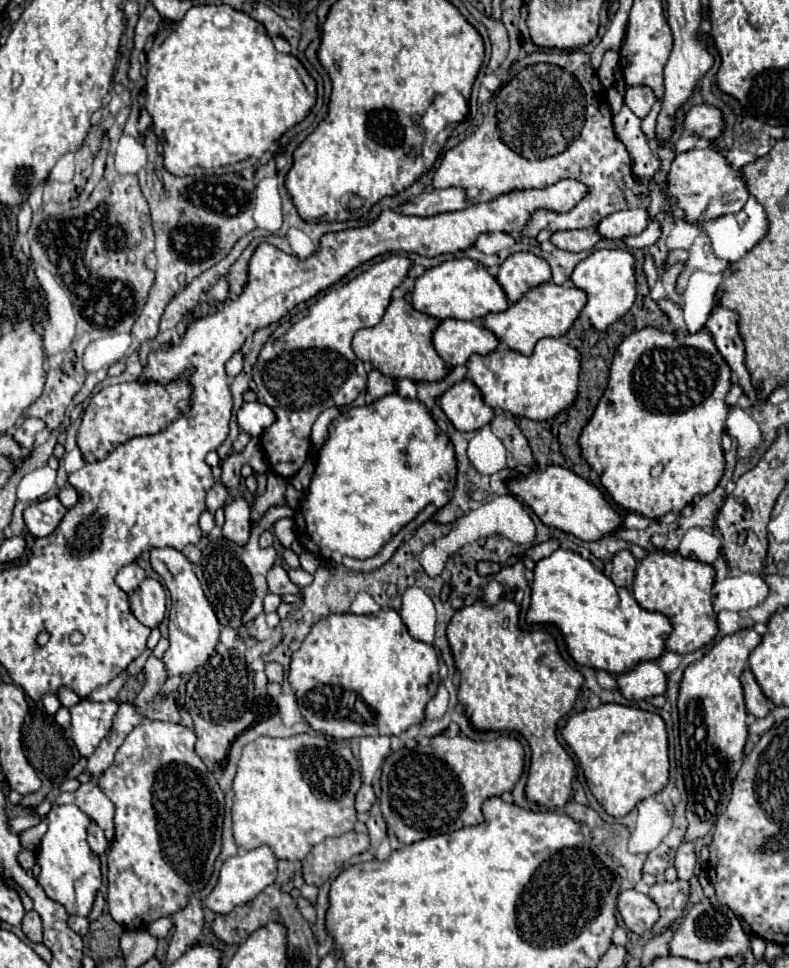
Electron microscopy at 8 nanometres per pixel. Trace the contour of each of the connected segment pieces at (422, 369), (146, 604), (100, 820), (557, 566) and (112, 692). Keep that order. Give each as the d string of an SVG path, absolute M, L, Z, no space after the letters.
M403 297L391 299L383 319L375 327L363 327L353 337L353 351L355 355L379 369L387 377L407 377L411 381L439 381L447 375L447 365L433 349L433 331L437 329L439 319L419 313L411 307L411 303Z
M143 579L131 593L131 611L147 627L157 627L165 615L165 587L157 579Z
M85 783L73 793L63 793L55 799L57 805L71 803L77 805L85 815L89 815L99 827L105 829L107 839L113 839L113 803L105 797L105 793L95 783Z
M557 549L549 557L543 557L535 563L533 581L531 581L531 605L527 609L527 623L551 623L555 625L563 639L569 655L579 663L593 669L603 669L609 673L625 673L633 669L639 661L657 659L665 653L665 641L671 633L671 623L663 613L651 613L639 607L635 597L623 589L615 587L613 581L603 575L595 565L581 557L579 553Z
M121 671L111 683L107 683L107 687L97 687L97 689L91 693L91 699L93 699L93 701L111 701L111 699L115 699L127 679L129 679L129 673L127 673L127 671Z

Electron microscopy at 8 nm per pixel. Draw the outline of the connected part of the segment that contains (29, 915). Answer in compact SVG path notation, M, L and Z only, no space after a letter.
M27 911L23 917L23 925L21 925L25 937L33 943L41 943L43 939L43 927L41 927L41 919L35 911Z

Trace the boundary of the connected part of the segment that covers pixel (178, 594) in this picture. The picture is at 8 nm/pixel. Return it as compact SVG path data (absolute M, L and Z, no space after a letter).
M152 548L151 565L161 577L170 598L173 599L173 605L168 611L169 649L165 651L161 661L169 677L193 673L199 665L207 663L209 657L215 653L221 625L203 593L199 579L195 577L191 561L181 551L173 548Z

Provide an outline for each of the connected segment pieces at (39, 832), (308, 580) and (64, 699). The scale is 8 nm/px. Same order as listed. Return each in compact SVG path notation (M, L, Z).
M45 815L42 817L42 821L38 825L28 828L19 833L20 842L41 842L41 839L47 832L47 821L48 817Z
M289 569L289 577L291 577L291 581L297 585L297 587L307 587L307 585L311 585L313 583L313 575L311 573L307 573L307 571L303 571L303 569Z
M59 687L57 697L59 697L61 705L65 705L65 707L71 707L71 705L75 705L75 703L79 703L79 701L81 701L81 699L79 699L79 695L75 695L75 691L71 691L69 687Z

